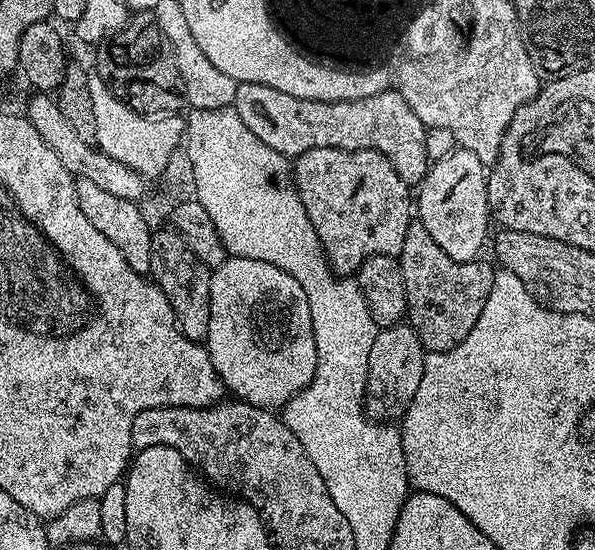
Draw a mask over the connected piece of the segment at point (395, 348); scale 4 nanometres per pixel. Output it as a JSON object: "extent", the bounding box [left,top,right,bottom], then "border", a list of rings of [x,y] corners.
{"extent":[363,323,427,418],"border":[[[398,323],[378,328],[375,343],[371,343],[371,359],[367,367],[367,383],[363,402],[365,412],[370,418],[404,418],[411,399],[415,399],[415,391],[419,391],[419,379],[423,379],[426,352],[427,350],[421,346],[419,335],[413,330],[412,325]]]}

